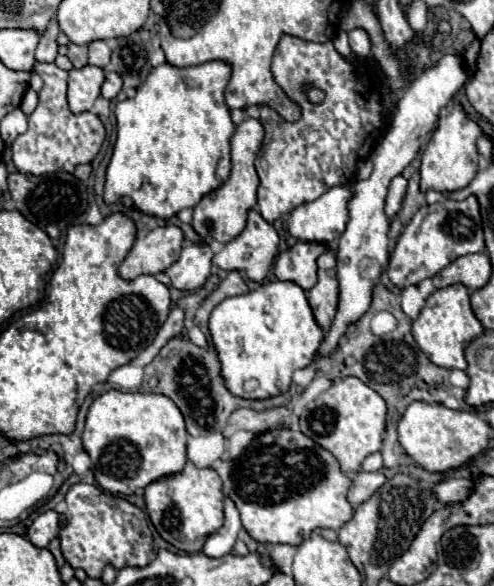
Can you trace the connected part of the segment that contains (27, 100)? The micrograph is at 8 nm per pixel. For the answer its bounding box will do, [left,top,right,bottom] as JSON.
[21,90,37,116]

